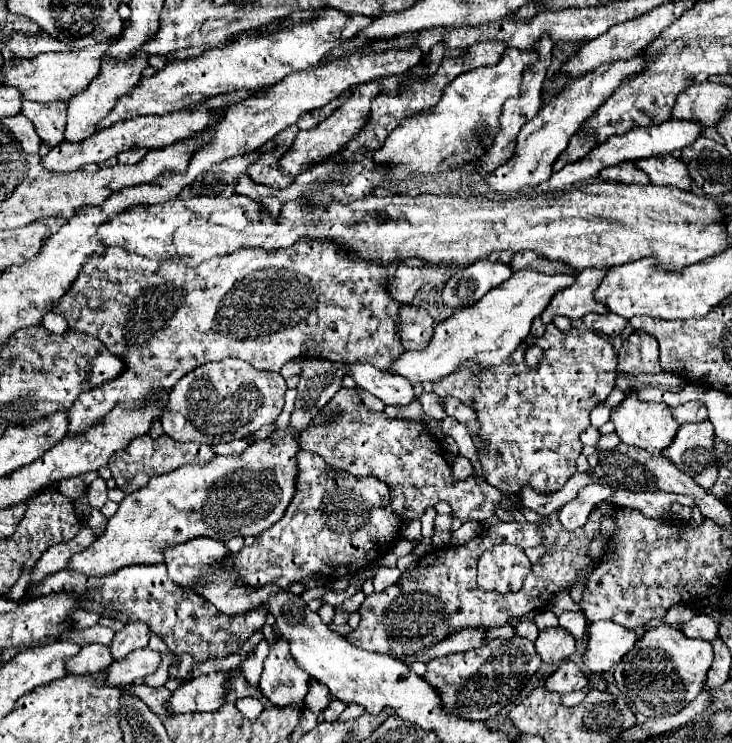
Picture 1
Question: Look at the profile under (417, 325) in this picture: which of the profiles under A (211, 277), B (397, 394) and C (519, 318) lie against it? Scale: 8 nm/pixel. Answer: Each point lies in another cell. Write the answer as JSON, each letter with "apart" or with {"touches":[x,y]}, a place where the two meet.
{"A":{"touches":[397,329]},"B":"apart","C":{"touches":[425,346]}}

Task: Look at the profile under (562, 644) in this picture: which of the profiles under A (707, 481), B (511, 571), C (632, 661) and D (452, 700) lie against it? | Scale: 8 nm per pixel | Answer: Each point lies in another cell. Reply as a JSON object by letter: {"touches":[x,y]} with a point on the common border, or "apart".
{"A":"apart","B":"apart","C":"apart","D":{"touches":[537,653]}}

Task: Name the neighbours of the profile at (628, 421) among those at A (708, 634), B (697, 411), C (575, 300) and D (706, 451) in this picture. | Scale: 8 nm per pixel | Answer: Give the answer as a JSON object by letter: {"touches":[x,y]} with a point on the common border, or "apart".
{"A":"apart","B":{"touches":[673,416]},"C":"apart","D":{"touches":[672,441]}}

